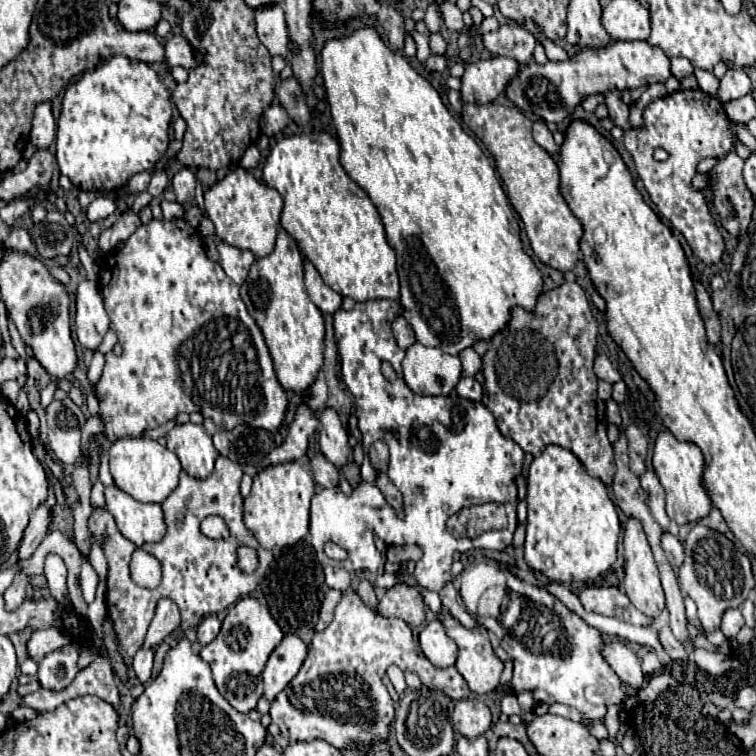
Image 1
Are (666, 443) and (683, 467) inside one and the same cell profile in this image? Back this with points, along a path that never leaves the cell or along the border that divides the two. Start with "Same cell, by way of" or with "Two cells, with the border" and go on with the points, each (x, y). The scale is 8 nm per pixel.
Same cell, by way of (678, 468)

